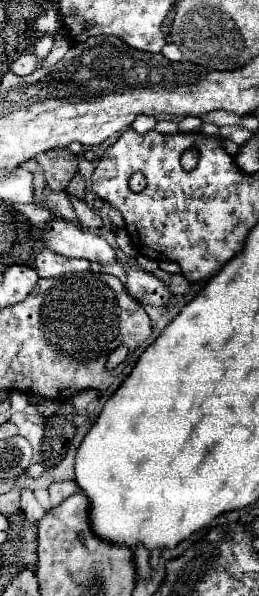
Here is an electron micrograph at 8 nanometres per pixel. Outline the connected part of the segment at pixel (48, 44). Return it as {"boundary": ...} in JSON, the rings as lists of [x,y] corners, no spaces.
{"boundary":[[[46,35],[44,38],[38,40],[35,44],[35,53],[39,57],[46,57],[54,45],[54,39],[54,36]]]}

